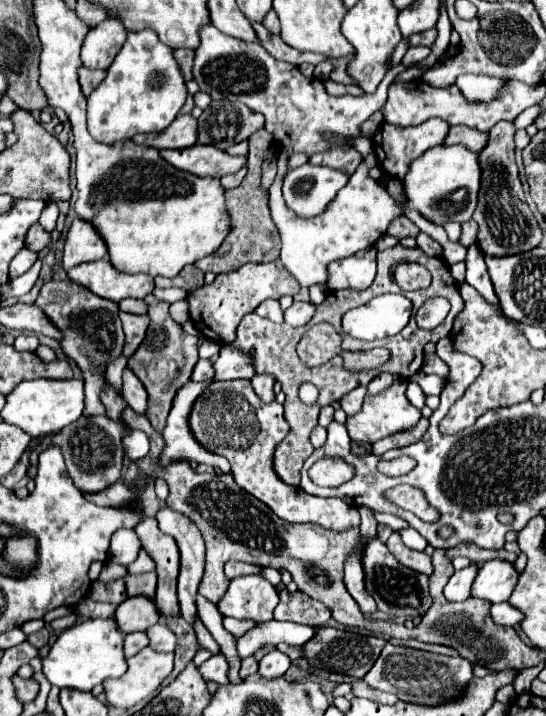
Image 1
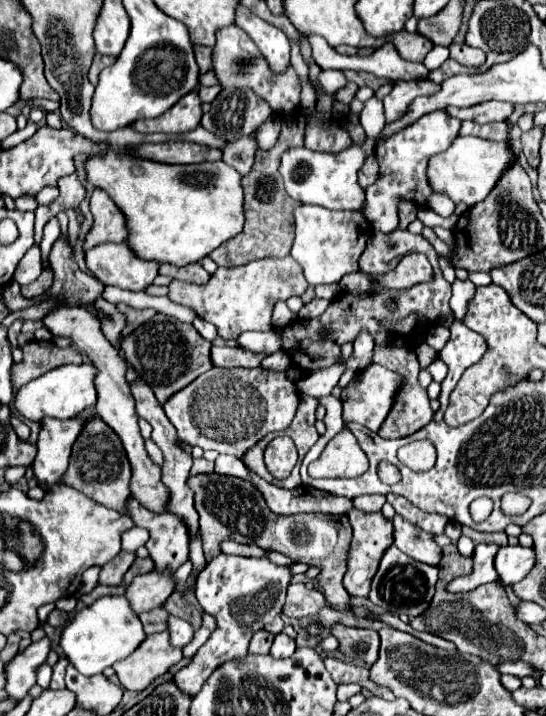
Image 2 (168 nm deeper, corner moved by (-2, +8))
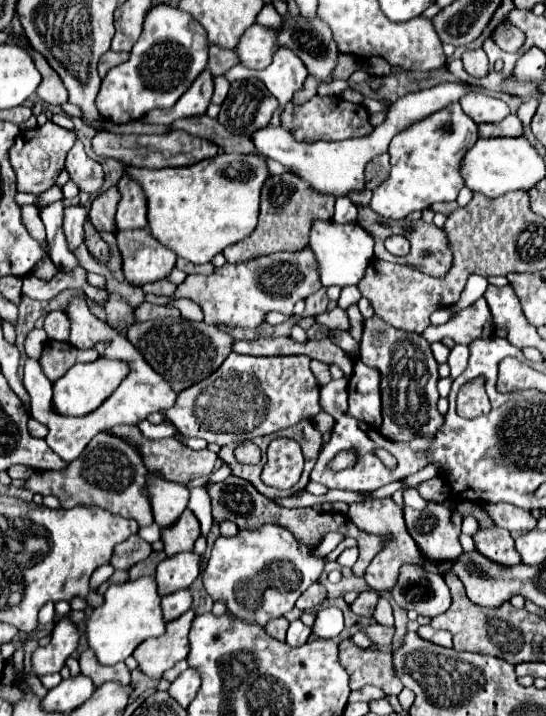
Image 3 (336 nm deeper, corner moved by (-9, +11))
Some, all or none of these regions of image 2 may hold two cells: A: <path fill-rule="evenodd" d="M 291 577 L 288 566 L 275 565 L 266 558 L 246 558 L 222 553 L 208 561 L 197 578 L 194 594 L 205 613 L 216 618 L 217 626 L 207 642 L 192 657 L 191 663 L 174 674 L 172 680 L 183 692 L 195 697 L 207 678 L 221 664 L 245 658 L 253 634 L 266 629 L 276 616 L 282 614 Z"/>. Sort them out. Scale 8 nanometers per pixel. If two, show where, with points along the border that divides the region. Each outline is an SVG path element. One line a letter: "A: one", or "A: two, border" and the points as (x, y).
A: one

